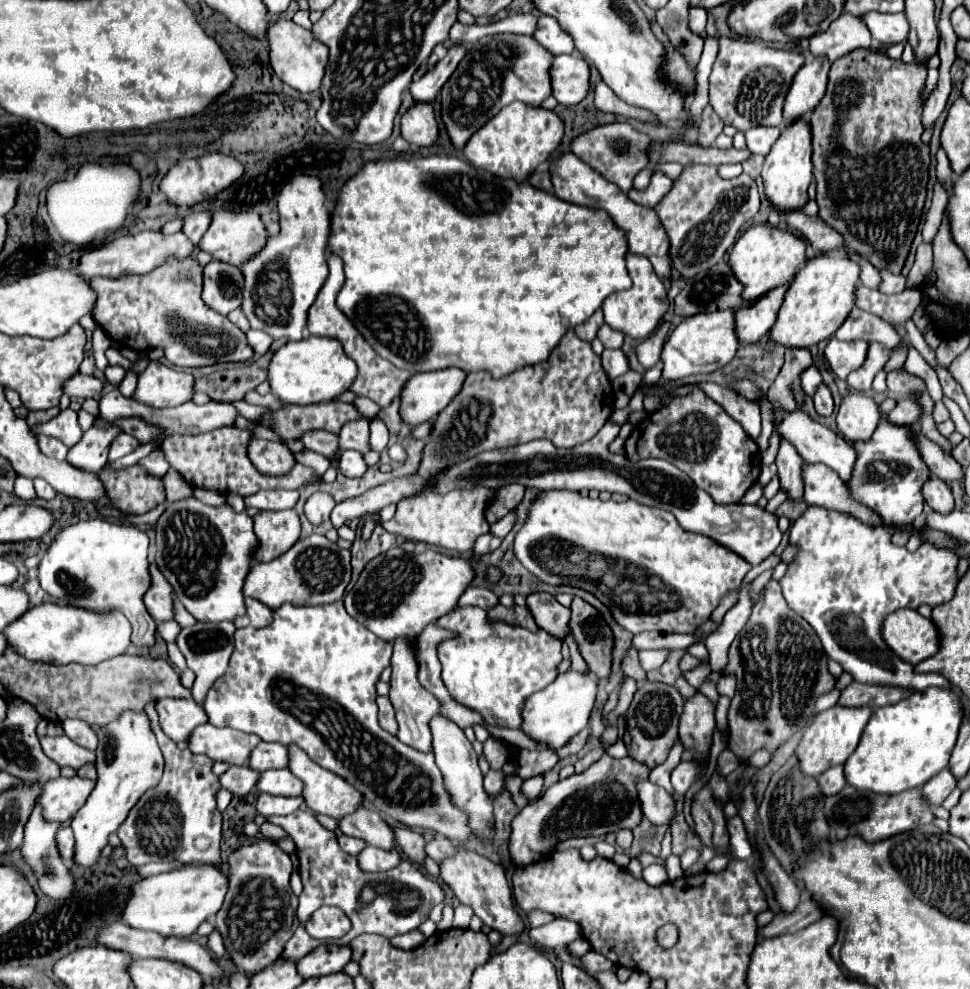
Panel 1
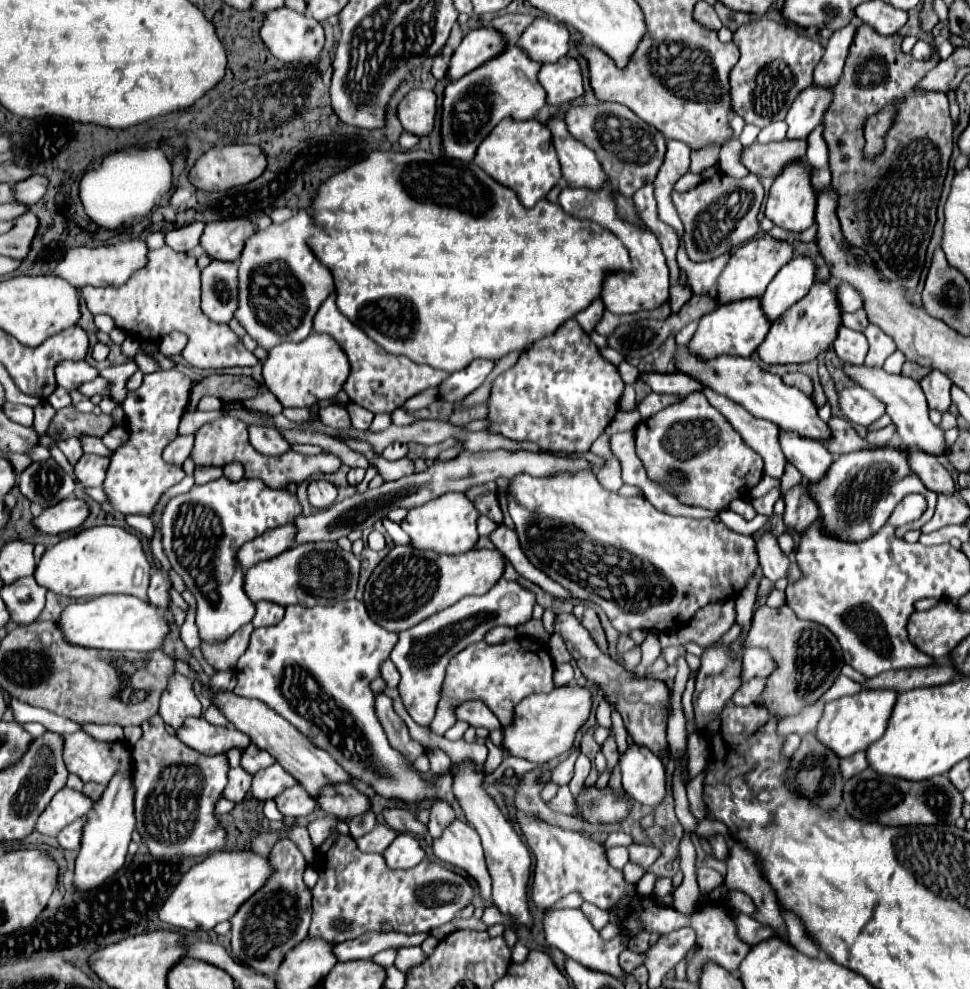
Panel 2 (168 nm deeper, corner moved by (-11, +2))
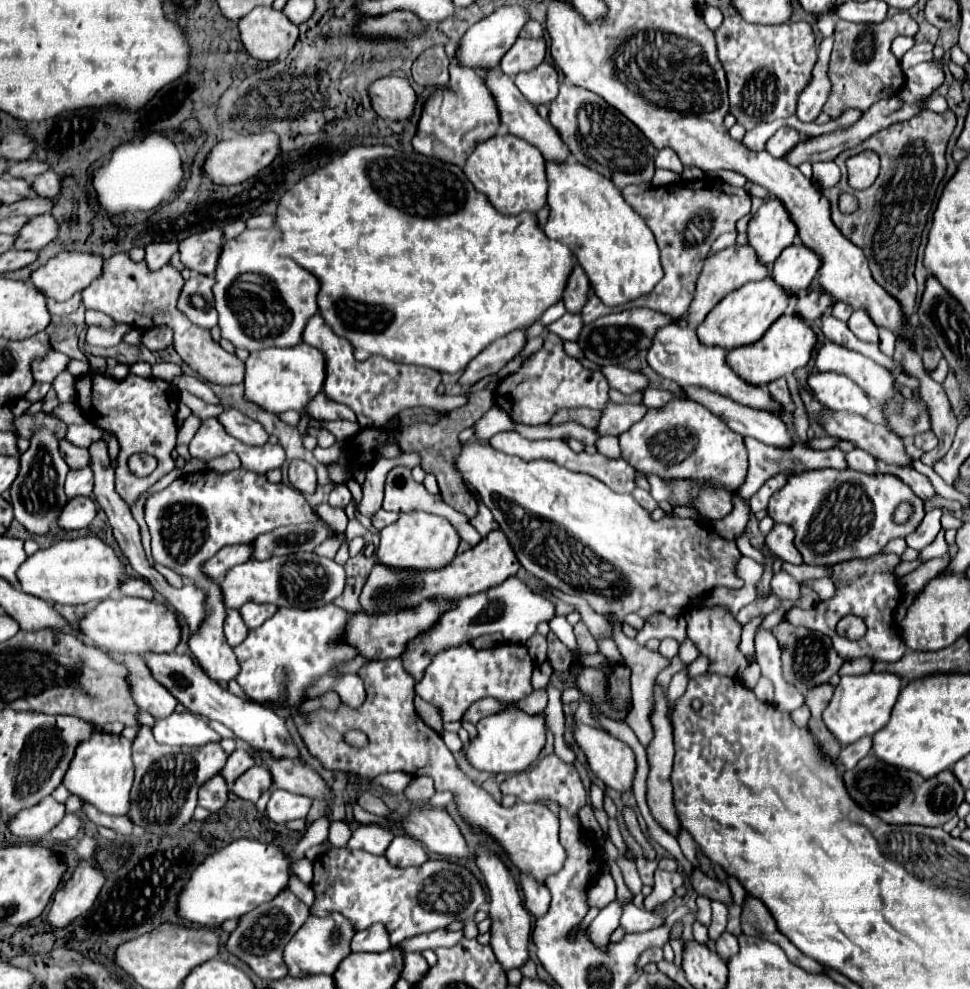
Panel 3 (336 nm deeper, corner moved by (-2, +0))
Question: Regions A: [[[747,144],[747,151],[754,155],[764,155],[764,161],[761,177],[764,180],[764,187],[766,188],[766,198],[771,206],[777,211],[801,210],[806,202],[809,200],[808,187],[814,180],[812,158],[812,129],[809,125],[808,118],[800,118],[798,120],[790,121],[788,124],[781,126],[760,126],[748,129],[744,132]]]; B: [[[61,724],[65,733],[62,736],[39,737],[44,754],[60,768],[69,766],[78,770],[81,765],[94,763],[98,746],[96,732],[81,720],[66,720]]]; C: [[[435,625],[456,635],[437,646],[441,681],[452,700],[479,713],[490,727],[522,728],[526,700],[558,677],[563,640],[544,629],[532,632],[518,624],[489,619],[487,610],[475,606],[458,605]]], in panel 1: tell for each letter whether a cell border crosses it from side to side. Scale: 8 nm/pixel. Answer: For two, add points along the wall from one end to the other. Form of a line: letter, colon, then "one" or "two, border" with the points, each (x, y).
A: two, border (782, 127), (777, 139), (769, 148), (767, 156)
B: two, border (65, 733), (71, 740), (94, 751)
C: one

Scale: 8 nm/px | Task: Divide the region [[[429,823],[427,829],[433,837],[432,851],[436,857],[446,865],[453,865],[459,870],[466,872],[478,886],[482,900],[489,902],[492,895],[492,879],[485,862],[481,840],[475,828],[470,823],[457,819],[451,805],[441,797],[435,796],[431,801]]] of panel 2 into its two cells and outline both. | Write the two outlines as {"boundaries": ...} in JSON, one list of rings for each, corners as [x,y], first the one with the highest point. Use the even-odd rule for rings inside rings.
{"boundaries":[[[[435,796],[431,801],[429,823],[427,823],[427,829],[431,837],[435,839],[440,837],[443,828],[447,827],[448,823],[455,820],[455,811],[453,811],[451,805],[441,797]]],[[[455,818],[447,827],[443,828],[440,837],[433,839],[432,851],[436,857],[446,865],[453,865],[459,870],[466,872],[478,886],[478,891],[482,900],[489,902],[492,895],[492,879],[485,862],[484,851],[481,840],[475,828],[470,823]]]]}

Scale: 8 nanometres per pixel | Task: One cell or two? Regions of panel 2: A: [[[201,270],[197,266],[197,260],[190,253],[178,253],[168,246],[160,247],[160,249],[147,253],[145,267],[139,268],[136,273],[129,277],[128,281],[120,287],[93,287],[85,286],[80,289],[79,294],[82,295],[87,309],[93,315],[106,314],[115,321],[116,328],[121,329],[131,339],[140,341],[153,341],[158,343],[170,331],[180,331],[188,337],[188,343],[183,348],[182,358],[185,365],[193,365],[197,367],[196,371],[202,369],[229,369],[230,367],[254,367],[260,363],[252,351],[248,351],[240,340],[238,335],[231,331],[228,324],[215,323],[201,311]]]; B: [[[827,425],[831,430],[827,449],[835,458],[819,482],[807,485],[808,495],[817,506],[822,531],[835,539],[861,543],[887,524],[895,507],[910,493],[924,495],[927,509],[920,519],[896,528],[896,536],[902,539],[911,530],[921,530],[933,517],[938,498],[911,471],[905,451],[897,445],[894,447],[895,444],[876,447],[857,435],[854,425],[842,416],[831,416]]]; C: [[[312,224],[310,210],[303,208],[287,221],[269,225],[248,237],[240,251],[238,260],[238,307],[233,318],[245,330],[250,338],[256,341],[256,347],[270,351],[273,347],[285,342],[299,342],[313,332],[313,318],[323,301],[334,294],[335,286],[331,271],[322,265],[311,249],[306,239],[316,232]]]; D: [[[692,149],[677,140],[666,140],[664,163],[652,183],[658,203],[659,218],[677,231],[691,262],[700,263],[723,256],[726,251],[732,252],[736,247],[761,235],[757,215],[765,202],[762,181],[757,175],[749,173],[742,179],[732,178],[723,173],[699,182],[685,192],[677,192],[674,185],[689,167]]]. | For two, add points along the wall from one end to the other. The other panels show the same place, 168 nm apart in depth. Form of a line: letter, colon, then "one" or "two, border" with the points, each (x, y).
A: one
B: two, border (876, 448), (854, 450), (835, 457)
C: one
D: two, border (674, 190), (670, 194), (670, 198), (683, 228), (681, 238)

